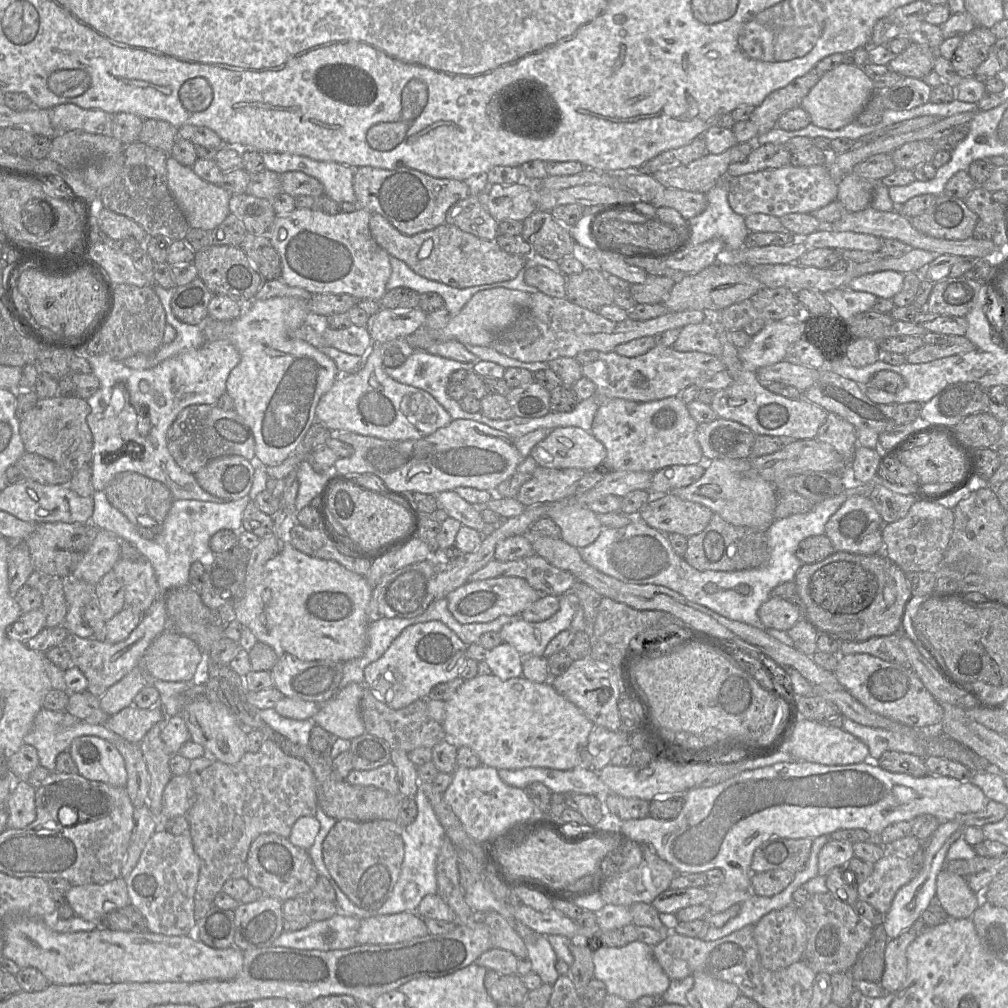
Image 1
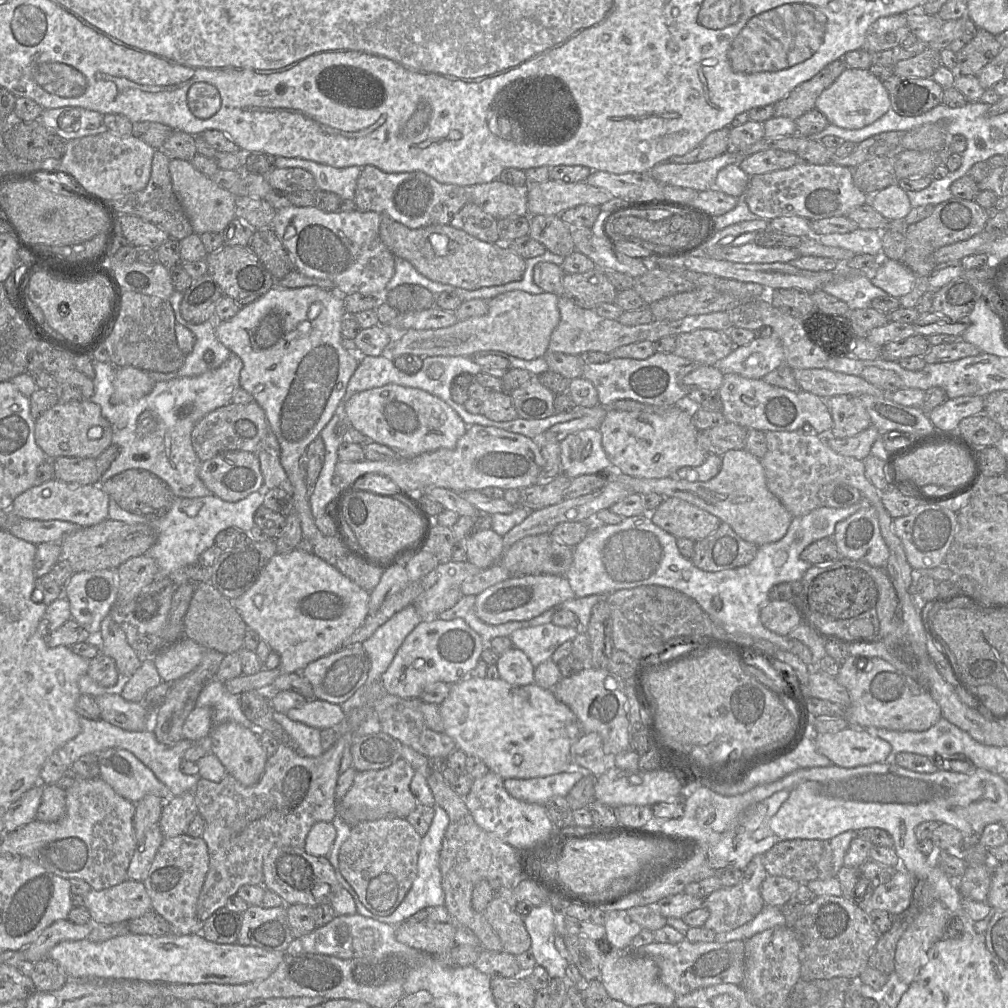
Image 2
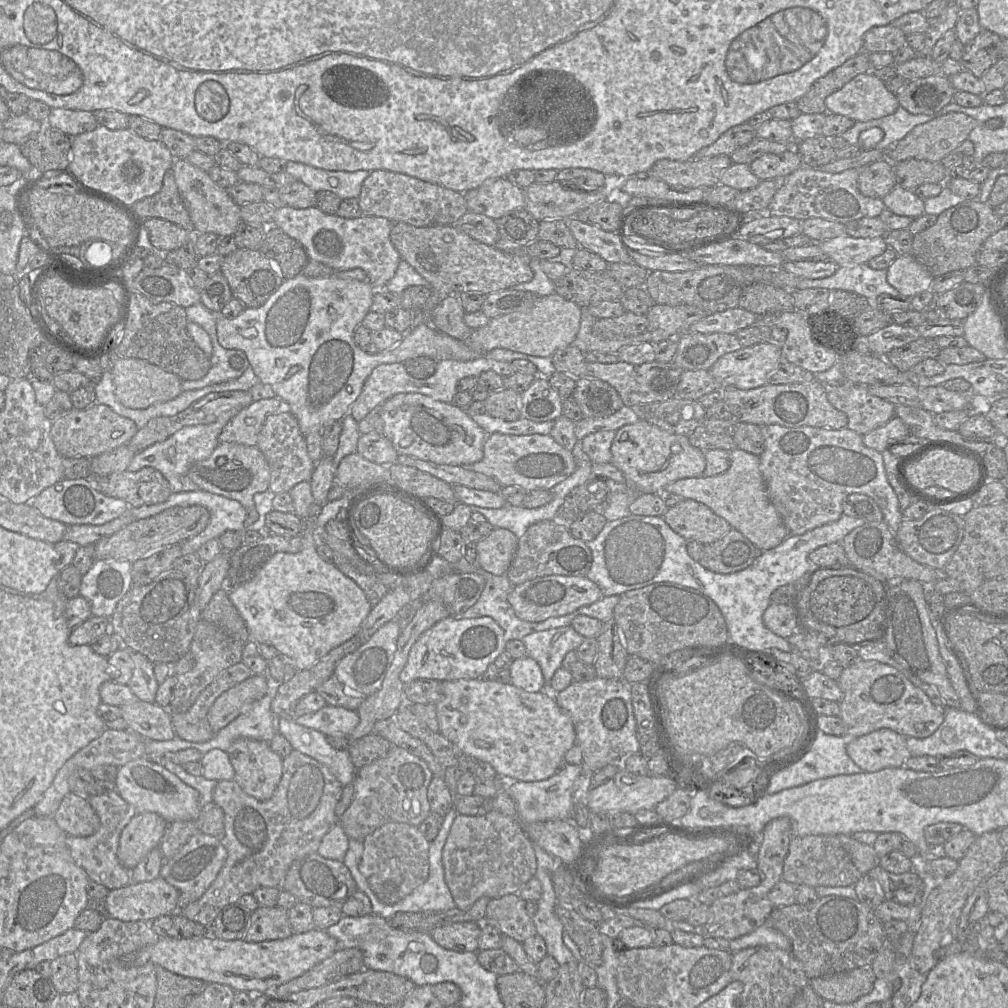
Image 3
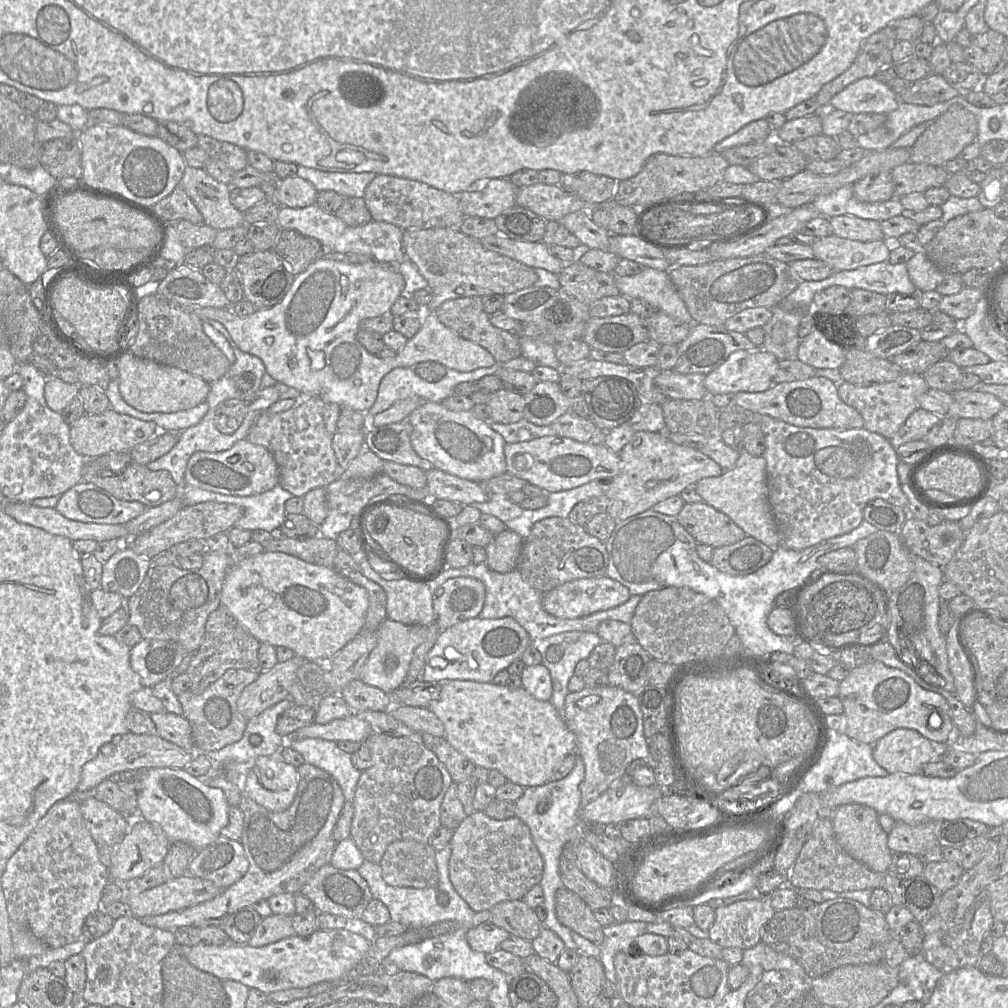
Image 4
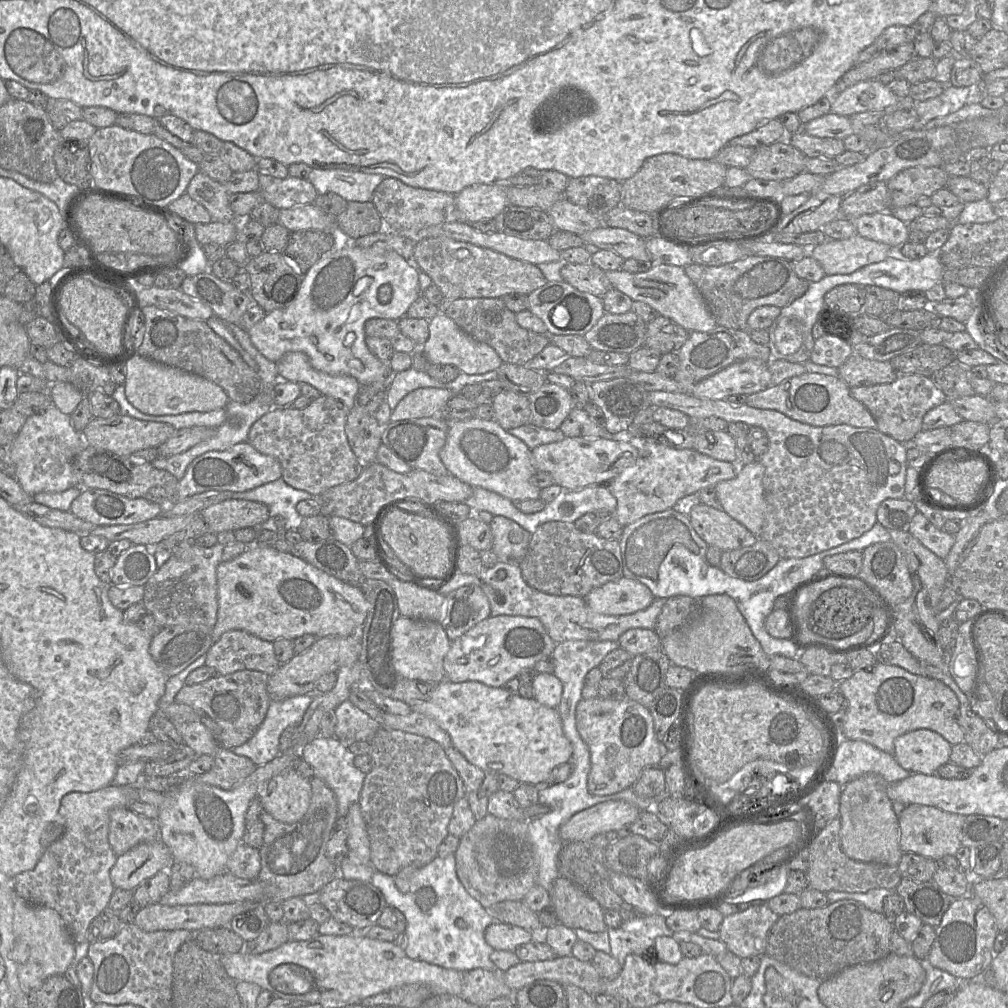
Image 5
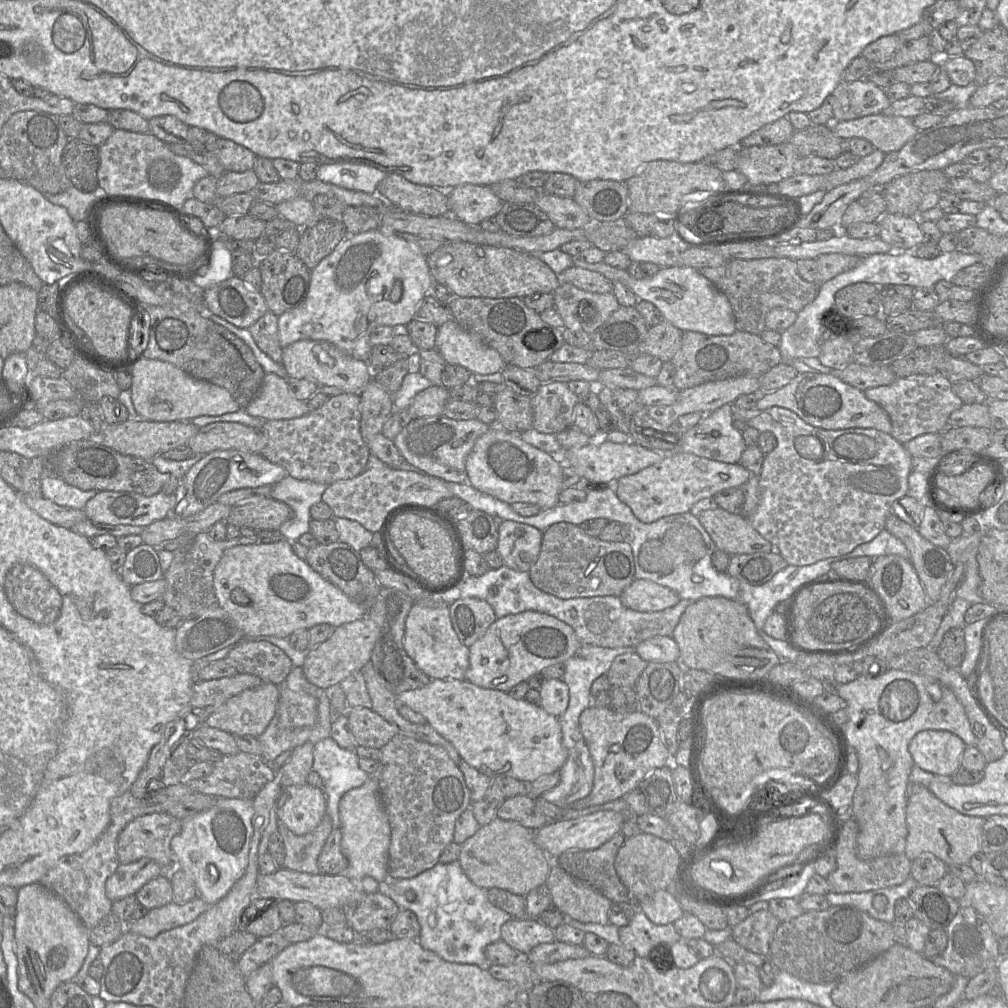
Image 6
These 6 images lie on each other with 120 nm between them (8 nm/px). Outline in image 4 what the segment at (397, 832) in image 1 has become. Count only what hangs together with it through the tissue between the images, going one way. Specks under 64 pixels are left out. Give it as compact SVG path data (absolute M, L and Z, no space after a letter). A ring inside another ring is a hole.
M414 840L392 842L379 863L383 880L393 887L421 889L436 885L435 852L428 843Z

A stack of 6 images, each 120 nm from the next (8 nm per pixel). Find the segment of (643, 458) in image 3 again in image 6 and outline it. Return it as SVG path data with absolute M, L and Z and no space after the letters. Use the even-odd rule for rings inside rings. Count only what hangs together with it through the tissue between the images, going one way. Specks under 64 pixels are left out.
M684 452L664 454L665 457L660 462L635 474L623 476L613 485L620 501L643 523L651 523L672 514L690 512L691 507L699 500L711 498L723 489L743 487L752 476L740 463L729 464Z

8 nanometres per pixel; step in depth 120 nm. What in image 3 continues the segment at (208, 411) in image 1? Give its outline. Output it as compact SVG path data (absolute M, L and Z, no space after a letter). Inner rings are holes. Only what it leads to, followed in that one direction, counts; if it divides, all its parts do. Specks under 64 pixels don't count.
M277 397L253 401L240 410L222 429L219 443L235 442L256 446L267 416L283 411L284 403Z

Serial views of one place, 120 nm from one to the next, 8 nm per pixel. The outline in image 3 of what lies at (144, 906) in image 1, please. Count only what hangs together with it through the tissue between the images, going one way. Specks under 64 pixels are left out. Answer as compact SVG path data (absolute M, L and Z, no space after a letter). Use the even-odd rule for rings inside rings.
M200 832L193 835L172 858L164 861L160 877L179 891L178 913L202 897L217 877L226 857L227 851L220 839Z

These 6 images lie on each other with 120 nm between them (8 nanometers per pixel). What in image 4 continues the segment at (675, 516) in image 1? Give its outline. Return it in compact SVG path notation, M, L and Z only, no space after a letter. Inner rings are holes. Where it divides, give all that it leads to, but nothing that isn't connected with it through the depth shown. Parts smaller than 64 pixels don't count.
M704 501L685 503L676 517L698 544L720 547L736 543L746 536L727 515Z

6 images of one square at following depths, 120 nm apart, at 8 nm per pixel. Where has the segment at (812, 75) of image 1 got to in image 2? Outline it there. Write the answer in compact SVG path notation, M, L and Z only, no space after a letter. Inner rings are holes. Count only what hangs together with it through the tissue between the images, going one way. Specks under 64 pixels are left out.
M842 59L835 60L821 69L811 79L801 83L786 97L774 104L773 117L787 117L795 120L815 109L819 95L847 68Z

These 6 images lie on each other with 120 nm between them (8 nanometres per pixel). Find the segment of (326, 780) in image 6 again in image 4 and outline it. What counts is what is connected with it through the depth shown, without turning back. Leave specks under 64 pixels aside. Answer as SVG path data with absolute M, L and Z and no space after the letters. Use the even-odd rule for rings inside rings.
M321 738L285 739L288 739L286 740L287 745L300 753L306 763L328 772L340 786L345 801L353 802L356 785L361 776L361 771L353 766L351 754L341 750L336 742L331 740Z

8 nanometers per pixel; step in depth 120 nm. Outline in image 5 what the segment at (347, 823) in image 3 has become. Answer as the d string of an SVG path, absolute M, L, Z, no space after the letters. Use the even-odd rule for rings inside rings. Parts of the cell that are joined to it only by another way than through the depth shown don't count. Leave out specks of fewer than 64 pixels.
M381 727L370 739L373 768L366 773L358 803L370 841L370 860L374 870L394 877L405 867L421 868L434 860L437 849L449 834L448 824L455 804L466 792L463 781L436 741L402 730Z

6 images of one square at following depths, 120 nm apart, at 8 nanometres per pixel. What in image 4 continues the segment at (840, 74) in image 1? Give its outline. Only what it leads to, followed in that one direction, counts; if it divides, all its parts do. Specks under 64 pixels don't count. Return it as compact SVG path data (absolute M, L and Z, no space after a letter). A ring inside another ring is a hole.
M863 77L836 94L829 109L839 109L852 114L888 114L898 108L900 97L876 77Z

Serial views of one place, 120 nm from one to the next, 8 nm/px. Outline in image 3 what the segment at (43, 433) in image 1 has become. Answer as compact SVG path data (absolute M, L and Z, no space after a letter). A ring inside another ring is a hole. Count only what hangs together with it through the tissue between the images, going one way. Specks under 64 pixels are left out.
M94 403L85 409L71 408L55 417L50 417L51 438L63 458L92 458L128 444L137 433L136 424L115 413L110 407Z

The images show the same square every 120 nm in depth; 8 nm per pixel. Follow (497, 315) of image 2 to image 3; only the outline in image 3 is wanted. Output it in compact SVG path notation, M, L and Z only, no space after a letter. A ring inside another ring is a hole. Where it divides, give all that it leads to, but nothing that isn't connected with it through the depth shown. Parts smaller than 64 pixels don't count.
M555 292L539 297L528 309L490 319L483 327L473 330L467 341L462 342L477 354L504 348L535 357L552 357L557 350L572 344L579 331L580 321L581 307Z

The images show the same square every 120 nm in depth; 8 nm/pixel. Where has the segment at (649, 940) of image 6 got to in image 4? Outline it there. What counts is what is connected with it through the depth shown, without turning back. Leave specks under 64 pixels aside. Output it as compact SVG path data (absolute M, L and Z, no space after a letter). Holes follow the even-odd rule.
M624 921L621 923L614 922L609 926L605 926L602 928L602 932L604 935L604 941L601 948L601 953L599 956L599 960L603 965L605 978L611 983L616 993L619 993L619 984L617 980L617 974L614 964L614 959L617 953L619 952L633 952L639 953L639 951L635 951L636 949L636 938L640 935L647 933L646 930L647 923L643 921Z

